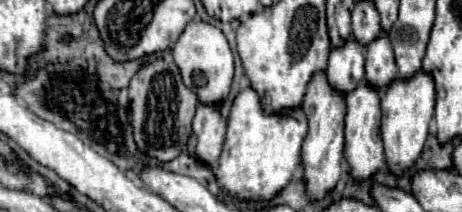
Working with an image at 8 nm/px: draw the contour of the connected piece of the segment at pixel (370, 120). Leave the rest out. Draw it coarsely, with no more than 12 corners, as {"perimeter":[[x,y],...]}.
{"perimeter":[[380,90],[346,96],[346,158],[354,178],[384,168]]}

